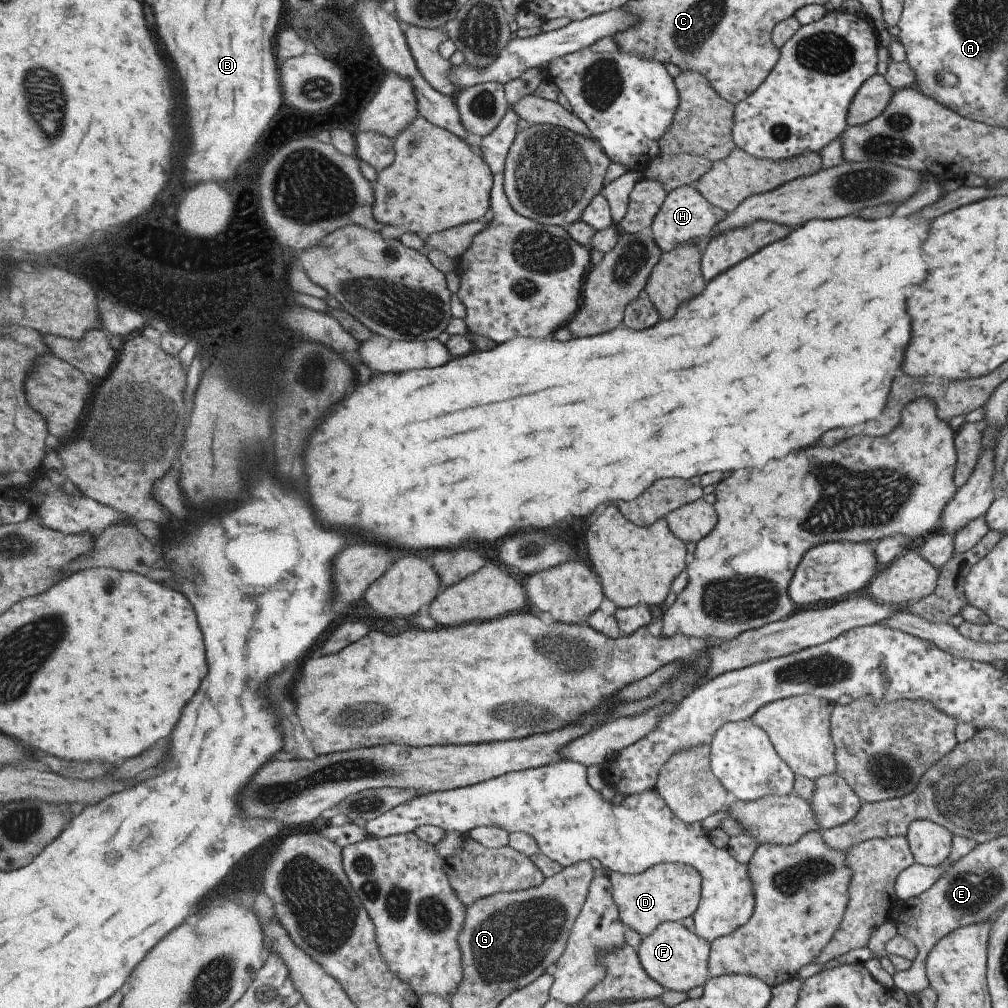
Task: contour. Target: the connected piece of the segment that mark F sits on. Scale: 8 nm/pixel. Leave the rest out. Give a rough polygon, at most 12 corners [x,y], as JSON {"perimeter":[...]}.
{"perimeter":[[664,921],[637,952],[658,985],[687,992],[708,976],[710,942]]}

